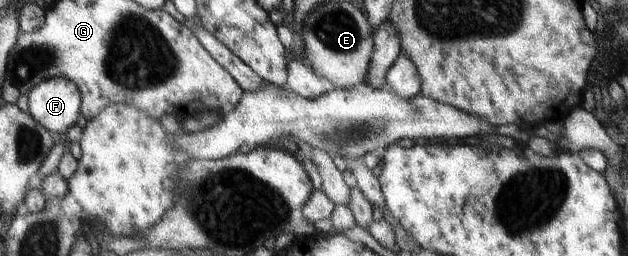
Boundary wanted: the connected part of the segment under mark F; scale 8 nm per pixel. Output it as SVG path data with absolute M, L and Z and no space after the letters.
M63 76L41 82L28 97L29 114L53 135L65 133L81 118L81 92Z

